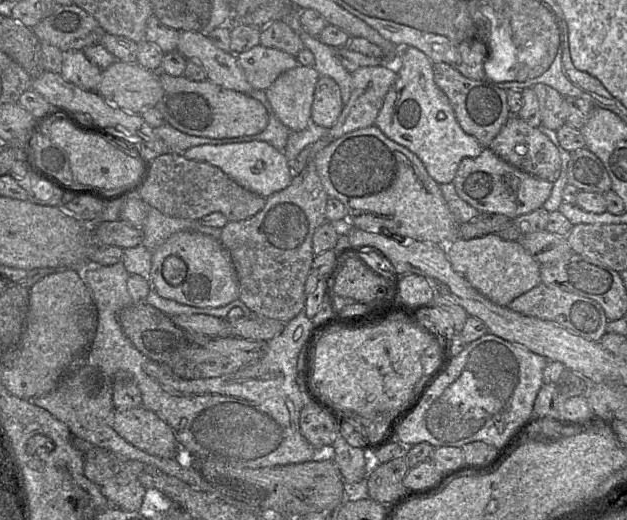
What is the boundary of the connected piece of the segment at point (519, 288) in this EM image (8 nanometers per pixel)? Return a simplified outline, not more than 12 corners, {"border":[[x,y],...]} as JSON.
{"border":[[492,233],[446,245],[454,271],[499,306],[541,283],[519,241]]}

